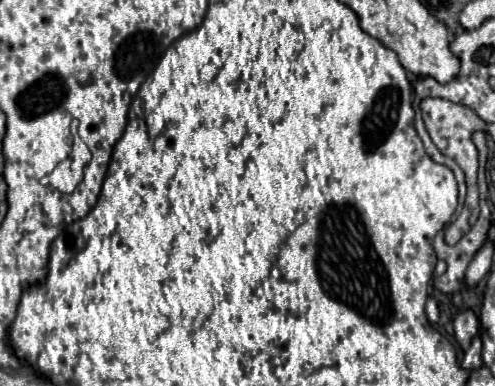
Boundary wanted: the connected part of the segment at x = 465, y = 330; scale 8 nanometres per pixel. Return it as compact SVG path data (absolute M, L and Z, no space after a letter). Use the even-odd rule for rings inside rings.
M463 311L455 317L455 339L461 349L469 349L473 337L479 335L479 319L473 311Z

